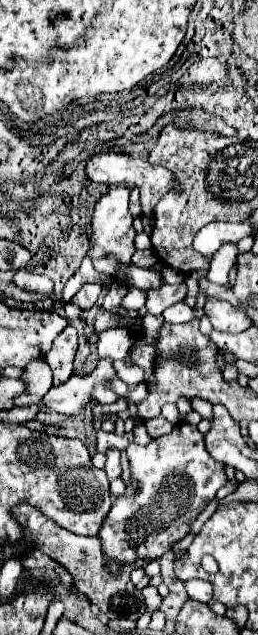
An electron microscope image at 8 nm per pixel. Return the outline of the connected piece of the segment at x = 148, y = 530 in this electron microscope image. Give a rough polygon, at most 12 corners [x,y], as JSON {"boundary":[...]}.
{"boundary":[[178,423],[130,443],[134,491],[114,499],[104,553],[164,555],[228,483]]}

